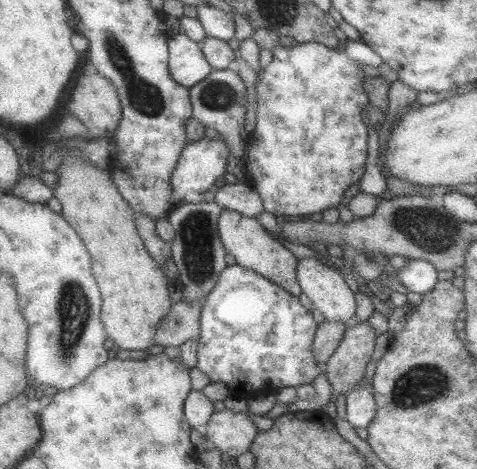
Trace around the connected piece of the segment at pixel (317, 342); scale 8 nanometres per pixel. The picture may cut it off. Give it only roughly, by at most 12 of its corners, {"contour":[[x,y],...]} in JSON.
{"contour":[[324,320],[317,326],[312,355],[324,367],[348,323]]}

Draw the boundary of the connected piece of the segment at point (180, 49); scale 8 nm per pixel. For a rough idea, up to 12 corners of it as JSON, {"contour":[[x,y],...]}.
{"contour":[[169,37],[171,78],[188,89],[214,70],[200,44]]}

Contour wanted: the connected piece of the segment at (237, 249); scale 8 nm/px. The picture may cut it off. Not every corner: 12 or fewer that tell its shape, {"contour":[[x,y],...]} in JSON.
{"contour":[[224,210],[218,234],[236,263],[295,297],[298,258],[260,222]]}

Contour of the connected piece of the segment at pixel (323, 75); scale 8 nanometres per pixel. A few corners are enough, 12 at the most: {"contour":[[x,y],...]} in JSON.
{"contour":[[350,39],[278,44],[246,176],[265,212],[337,208],[364,175],[369,97]]}

